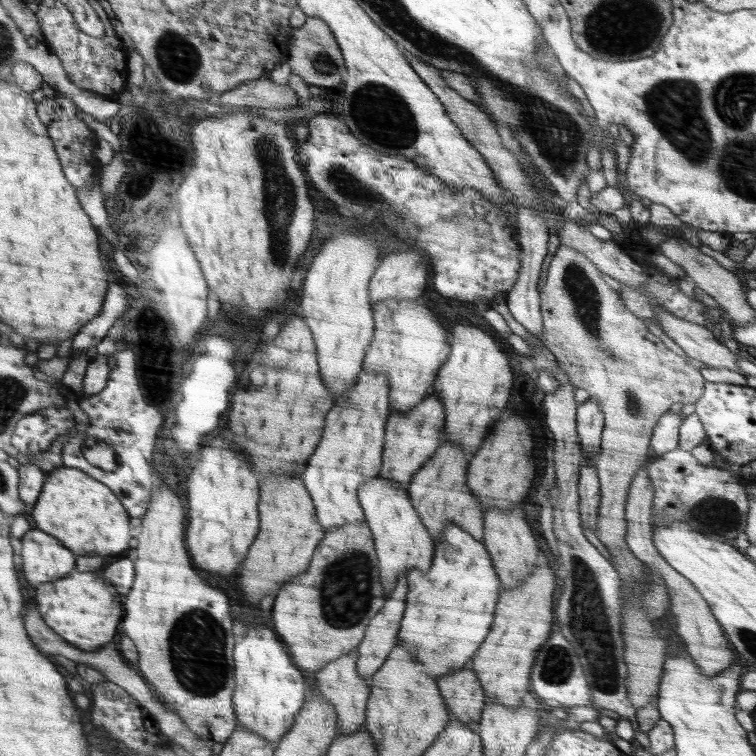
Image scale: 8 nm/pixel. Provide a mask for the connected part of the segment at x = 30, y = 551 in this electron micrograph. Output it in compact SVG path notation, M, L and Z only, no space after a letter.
M32 526L20 539L22 570L32 586L66 576L74 568L74 554L54 536Z

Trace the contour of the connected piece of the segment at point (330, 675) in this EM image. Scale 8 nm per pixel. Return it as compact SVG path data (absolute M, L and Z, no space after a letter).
M356 648L353 652L341 656L337 660L326 664L316 672L316 690L324 699L328 699L336 709L336 723L338 736L347 736L357 732L365 726L366 707L369 703L370 685L369 681L362 679L357 672L357 661L359 653Z

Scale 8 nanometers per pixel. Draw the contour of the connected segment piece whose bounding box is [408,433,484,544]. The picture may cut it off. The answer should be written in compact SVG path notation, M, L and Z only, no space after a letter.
M442 433L442 441L434 451L434 456L414 473L408 485L410 501L414 509L418 511L418 517L430 532L433 544L440 541L440 535L446 523L456 523L474 539L484 542L482 505L480 505L480 499L472 493L472 489L466 485L470 462L471 457L462 451L462 447L443 439Z

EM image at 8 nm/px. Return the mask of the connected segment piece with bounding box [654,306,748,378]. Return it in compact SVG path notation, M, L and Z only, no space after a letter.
M654 306L654 311L663 331L684 350L686 356L700 362L704 367L727 368L748 378L746 372L736 363L740 359L739 355L730 351L724 343L720 343L711 330L676 318L660 306Z

